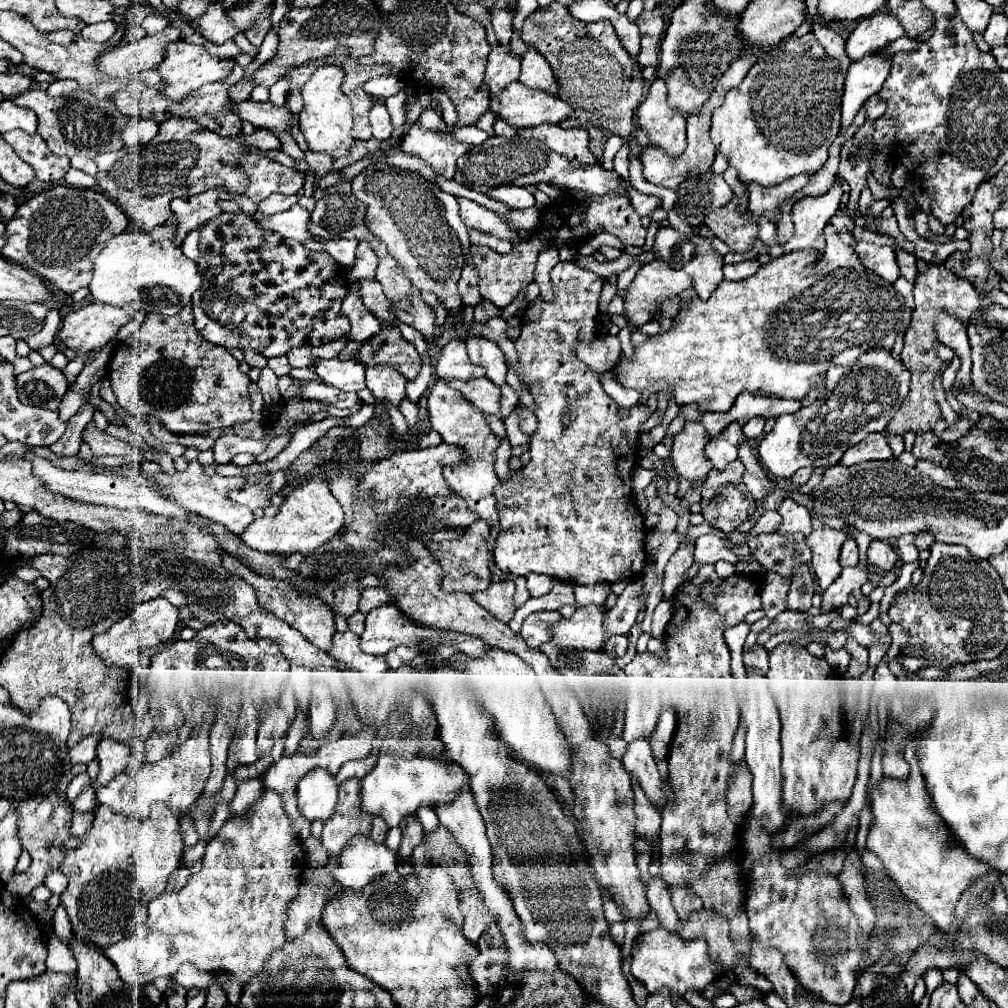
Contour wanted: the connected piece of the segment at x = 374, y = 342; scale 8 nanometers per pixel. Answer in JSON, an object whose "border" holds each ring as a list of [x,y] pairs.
{"border":[[[382,328],[376,336],[364,342],[364,346],[360,348],[360,356],[366,366],[392,364],[408,380],[418,376],[422,364],[416,346],[404,340],[398,328]]]}

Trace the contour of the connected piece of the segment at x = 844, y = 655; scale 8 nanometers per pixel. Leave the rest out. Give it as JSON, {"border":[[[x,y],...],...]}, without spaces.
{"border":[[[829,647],[825,648],[825,660],[839,672],[845,672],[850,663],[850,655],[843,648],[837,651],[833,651]]]}

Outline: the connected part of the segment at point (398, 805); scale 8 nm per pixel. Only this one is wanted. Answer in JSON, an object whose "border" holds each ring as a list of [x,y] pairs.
{"border":[[[382,752],[374,770],[362,780],[362,810],[380,816],[388,822],[388,826],[398,826],[402,818],[416,814],[420,806],[438,808],[450,804],[456,796],[468,788],[468,774],[454,762],[434,760],[434,758],[394,758]]]}

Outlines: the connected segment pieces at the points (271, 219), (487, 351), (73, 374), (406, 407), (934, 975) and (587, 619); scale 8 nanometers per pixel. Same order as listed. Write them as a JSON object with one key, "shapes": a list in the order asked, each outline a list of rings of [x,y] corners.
{"shapes":[[[[294,204],[290,210],[286,212],[278,212],[272,216],[262,216],[262,214],[252,214],[254,220],[258,220],[262,226],[286,236],[286,238],[294,238],[298,242],[308,242],[312,240],[312,234],[308,232],[310,226],[310,212],[306,208],[302,208],[300,204]]],[[[472,336],[472,338],[466,340],[466,348],[468,348],[470,360],[478,366],[484,366],[486,376],[494,384],[498,384],[498,386],[506,384],[508,366],[506,366],[506,358],[504,358],[504,354],[502,354],[502,350],[498,348],[496,342],[486,340],[482,336]]],[[[76,352],[76,360],[72,360],[72,362],[68,362],[68,366],[62,370],[62,374],[66,376],[66,380],[68,380],[68,384],[70,384],[70,388],[74,386],[74,382],[76,382],[76,378],[78,378],[78,374],[80,374],[80,370],[82,370],[82,366],[84,366],[84,362],[86,362],[86,356],[88,354],[84,354],[84,352]]],[[[406,396],[402,398],[402,404],[398,406],[400,408],[400,412],[404,414],[404,418],[408,420],[408,426],[414,430],[414,428],[418,428],[418,420],[420,420],[420,416],[418,416],[418,406],[416,404],[412,404]]],[[[930,968],[930,972],[926,972],[926,976],[924,976],[924,980],[926,980],[926,994],[930,996],[944,980],[942,980],[942,972],[940,972],[940,968]]],[[[578,606],[570,618],[562,618],[552,628],[550,642],[558,648],[600,650],[606,642],[602,606]]]]}

